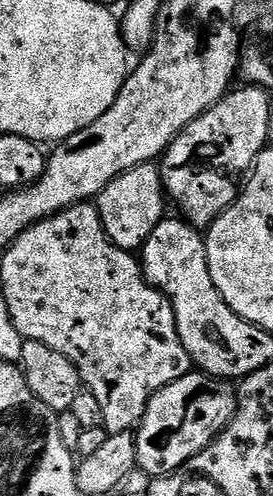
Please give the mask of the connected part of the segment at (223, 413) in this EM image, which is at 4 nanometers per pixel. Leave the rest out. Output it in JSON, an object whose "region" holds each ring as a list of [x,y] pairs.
{"region":[[[192,371],[169,383],[151,397],[135,433],[138,468],[151,479],[178,474],[190,458],[207,449],[226,429],[237,405],[238,390],[227,379]]]}

